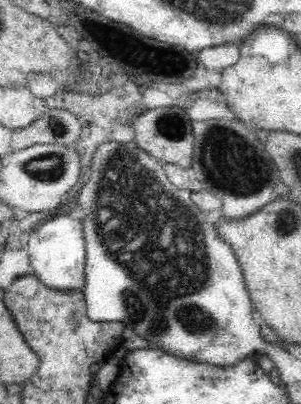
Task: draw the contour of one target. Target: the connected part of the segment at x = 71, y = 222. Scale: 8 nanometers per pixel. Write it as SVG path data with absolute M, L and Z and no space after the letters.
M78 215L56 217L31 228L25 236L25 248L34 274L54 291L82 290L85 282L85 237Z

